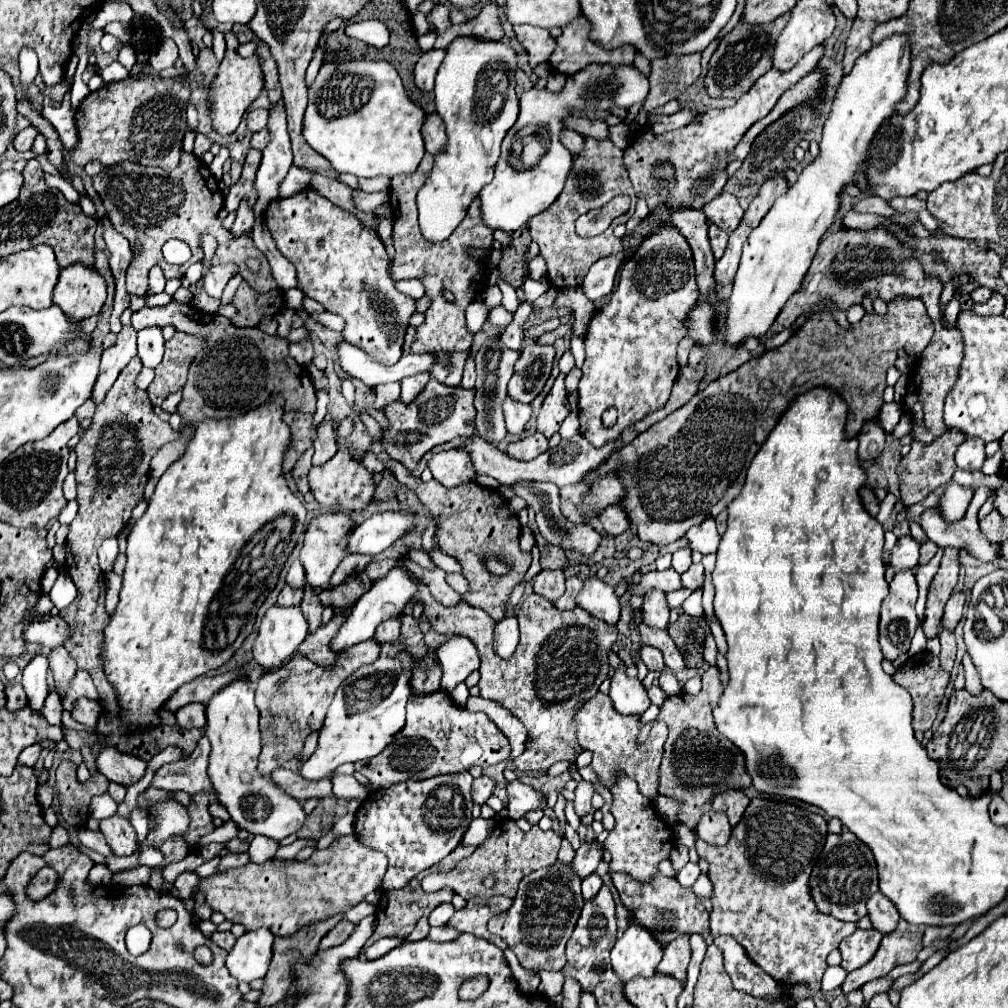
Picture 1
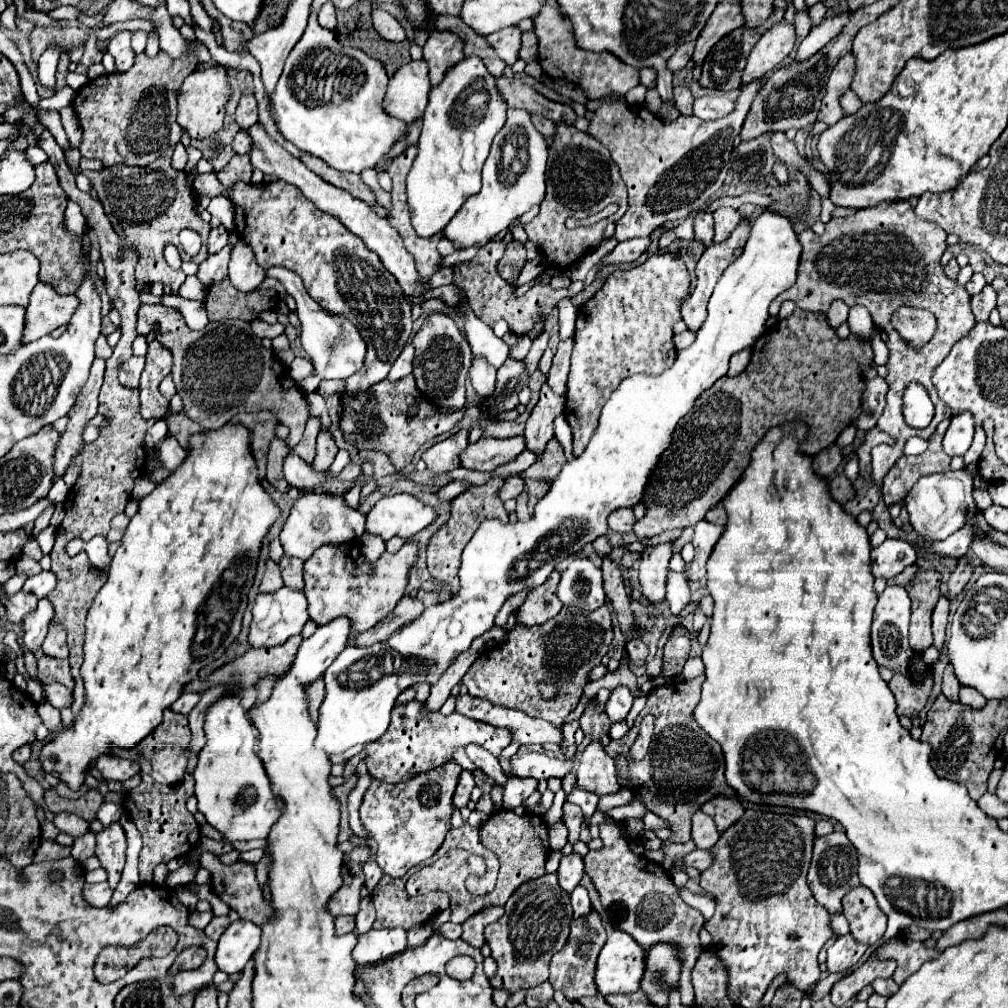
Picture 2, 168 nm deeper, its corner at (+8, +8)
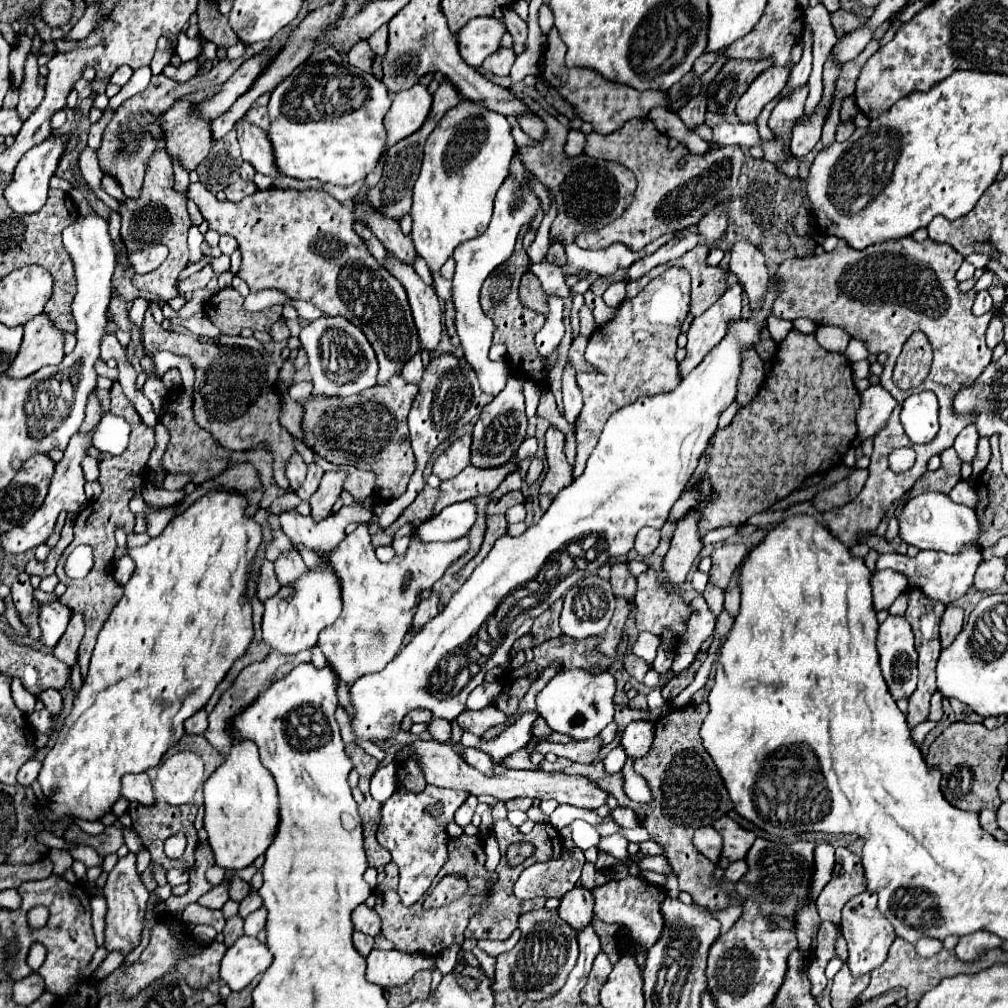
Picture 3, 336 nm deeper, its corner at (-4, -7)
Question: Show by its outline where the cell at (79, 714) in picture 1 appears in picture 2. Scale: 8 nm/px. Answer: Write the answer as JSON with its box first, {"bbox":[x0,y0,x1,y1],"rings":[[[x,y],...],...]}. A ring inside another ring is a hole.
{"bbox":[45,684,73,710],"rings":[[[49,684],[45,686],[45,698],[49,700],[51,706],[63,710],[73,704],[73,690],[69,690],[63,684]]]}

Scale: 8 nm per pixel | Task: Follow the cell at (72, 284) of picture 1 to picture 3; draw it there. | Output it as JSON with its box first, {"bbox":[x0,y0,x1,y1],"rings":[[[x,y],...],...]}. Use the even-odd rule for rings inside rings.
{"bbox":[5,313,63,379],"rings":[[[41,313],[25,325],[23,343],[5,375],[11,379],[29,377],[45,365],[59,365],[63,355],[63,331],[55,329],[47,315]]]}

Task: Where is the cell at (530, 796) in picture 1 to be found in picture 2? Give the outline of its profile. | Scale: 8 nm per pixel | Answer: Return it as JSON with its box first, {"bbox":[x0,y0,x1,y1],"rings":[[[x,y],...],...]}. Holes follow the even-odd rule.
{"bbox":[465,744,507,788],"rings":[[[477,744],[467,746],[465,752],[467,752],[469,760],[471,760],[477,768],[481,768],[481,770],[495,782],[495,786],[505,788],[505,784],[507,784],[507,776],[505,776],[505,772],[501,770],[501,764],[499,764],[499,760],[497,760],[493,754],[489,754],[487,750],[479,748]]]}

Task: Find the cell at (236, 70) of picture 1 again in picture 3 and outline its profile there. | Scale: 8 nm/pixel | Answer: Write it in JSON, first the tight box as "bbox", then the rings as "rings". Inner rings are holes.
{"bbox":[161,101,211,171],"rings":[[[177,101],[161,117],[161,129],[165,133],[165,151],[169,159],[179,159],[179,163],[193,171],[211,147],[211,123],[201,123],[189,113],[191,101]]]}

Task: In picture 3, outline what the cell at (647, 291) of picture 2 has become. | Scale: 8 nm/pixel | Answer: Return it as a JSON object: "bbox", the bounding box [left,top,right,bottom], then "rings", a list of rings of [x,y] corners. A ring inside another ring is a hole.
{"bbox":[573,267,689,477],"rings":[[[671,267],[651,279],[635,299],[625,299],[619,305],[617,317],[601,329],[597,327],[591,335],[585,361],[595,367],[597,373],[577,373],[577,383],[583,393],[583,409],[575,421],[577,459],[573,465],[573,477],[583,473],[587,457],[595,449],[605,421],[615,411],[635,403],[635,399],[643,395],[669,393],[679,385],[675,351],[681,323],[687,317],[689,289],[689,273],[681,267]]]}

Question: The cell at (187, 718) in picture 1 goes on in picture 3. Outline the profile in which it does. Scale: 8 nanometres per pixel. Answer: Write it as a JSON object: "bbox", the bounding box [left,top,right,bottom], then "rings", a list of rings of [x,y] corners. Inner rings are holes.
{"bbox":[185,709,207,735],"rings":[[[201,709],[199,713],[195,713],[185,723],[185,733],[189,733],[189,735],[203,735],[205,729],[207,729],[207,711],[205,709]]]}

